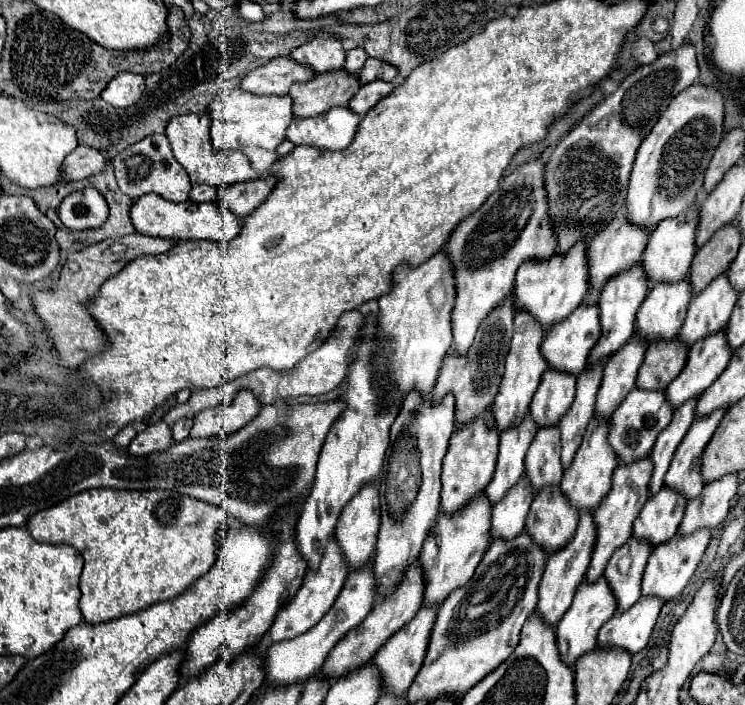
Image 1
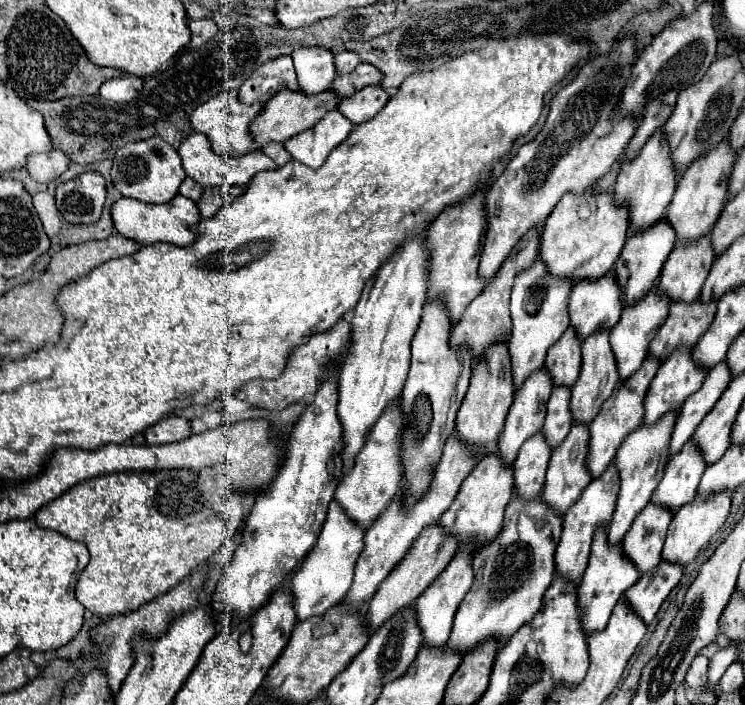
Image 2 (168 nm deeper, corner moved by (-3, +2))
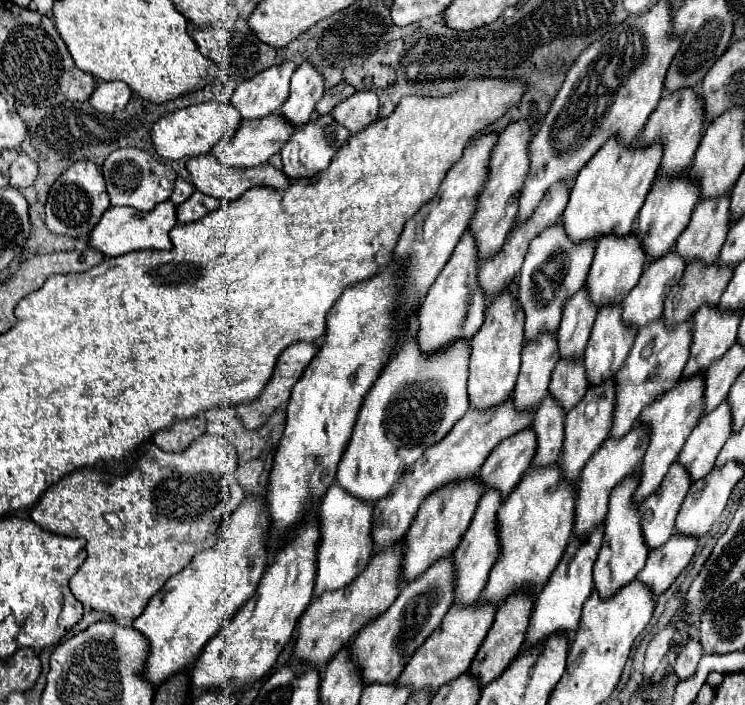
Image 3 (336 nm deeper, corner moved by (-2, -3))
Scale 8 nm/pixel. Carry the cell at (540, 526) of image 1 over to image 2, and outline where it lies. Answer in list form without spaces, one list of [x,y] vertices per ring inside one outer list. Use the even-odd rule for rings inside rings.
[[[574,426],[566,442],[562,442],[558,450],[552,450],[552,458],[550,458],[548,472],[546,472],[546,484],[542,490],[544,502],[562,514],[578,500],[582,490],[592,480],[590,474],[586,474],[586,466],[582,466],[582,462],[586,462],[586,430],[582,430],[582,426]]]

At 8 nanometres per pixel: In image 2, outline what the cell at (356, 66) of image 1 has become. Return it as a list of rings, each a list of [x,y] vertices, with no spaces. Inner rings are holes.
[[[342,50],[342,52],[336,52],[334,54],[334,66],[338,70],[338,74],[344,74],[344,72],[352,72],[356,66],[358,66],[358,54],[356,52],[350,52],[350,50]]]

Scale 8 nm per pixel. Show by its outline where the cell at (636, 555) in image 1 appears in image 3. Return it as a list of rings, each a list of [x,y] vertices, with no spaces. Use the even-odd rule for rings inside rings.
[[[673,463],[657,491],[653,491],[653,495],[649,495],[645,503],[641,503],[639,507],[641,531],[649,551],[663,547],[673,535],[673,523],[689,487],[691,487],[689,475],[685,475],[679,463]]]

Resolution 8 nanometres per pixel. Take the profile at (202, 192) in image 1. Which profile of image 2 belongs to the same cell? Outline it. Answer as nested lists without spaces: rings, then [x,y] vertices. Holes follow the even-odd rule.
[[[186,178],[182,182],[182,186],[180,186],[180,194],[190,198],[190,200],[194,200],[194,202],[198,202],[198,198],[202,196],[202,186],[198,186],[192,178]]]

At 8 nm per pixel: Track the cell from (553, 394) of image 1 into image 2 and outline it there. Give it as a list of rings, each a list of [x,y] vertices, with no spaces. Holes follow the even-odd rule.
[[[568,330],[562,334],[562,338],[550,346],[546,356],[546,366],[554,378],[556,386],[574,386],[578,374],[580,374],[580,362],[582,362],[582,342],[574,338],[574,330]]]

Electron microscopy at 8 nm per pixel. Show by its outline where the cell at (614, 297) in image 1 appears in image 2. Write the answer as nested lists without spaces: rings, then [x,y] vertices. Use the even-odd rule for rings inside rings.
[[[662,218],[658,224],[654,224],[646,230],[640,230],[638,234],[632,234],[626,240],[626,244],[614,264],[614,272],[622,286],[626,304],[632,304],[640,296],[644,296],[650,288],[654,288],[654,284],[662,272],[662,266],[664,266],[668,254],[672,252],[674,244],[676,244],[676,234],[674,234],[674,228],[670,226],[670,222],[666,222],[666,218]]]

